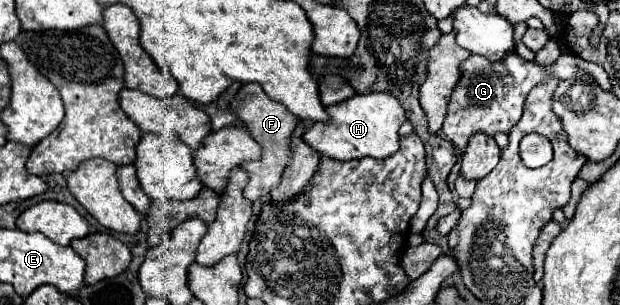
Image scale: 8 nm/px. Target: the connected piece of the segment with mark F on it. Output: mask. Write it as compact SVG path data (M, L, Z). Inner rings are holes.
M245 84L241 86L237 98L231 104L231 110L235 112L235 116L239 116L239 120L245 122L247 130L251 132L251 136L263 146L263 156L257 162L245 162L245 170L249 172L251 180L245 186L245 198L255 202L255 200L265 200L269 196L269 192L273 188L277 188L281 184L283 172L289 166L291 160L291 136L299 124L299 118L293 116L283 104L271 100L267 94L263 94L259 84Z

